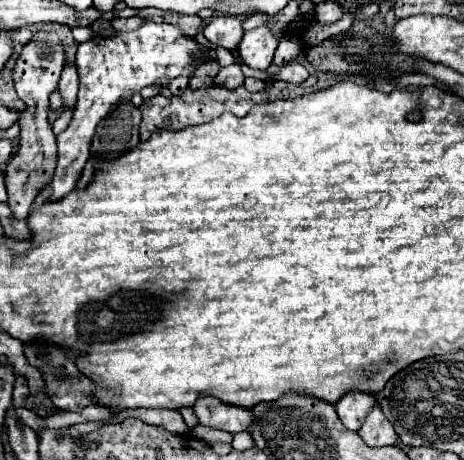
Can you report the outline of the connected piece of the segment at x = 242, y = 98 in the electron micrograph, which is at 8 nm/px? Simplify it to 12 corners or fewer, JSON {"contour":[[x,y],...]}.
{"contour":[[185,89],[143,101],[141,139],[181,131],[225,111],[245,117],[267,91]]}

